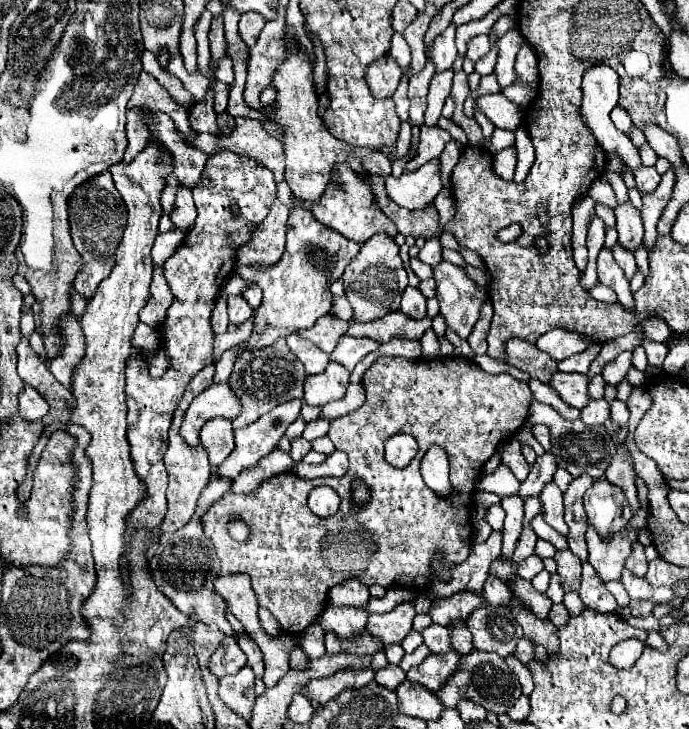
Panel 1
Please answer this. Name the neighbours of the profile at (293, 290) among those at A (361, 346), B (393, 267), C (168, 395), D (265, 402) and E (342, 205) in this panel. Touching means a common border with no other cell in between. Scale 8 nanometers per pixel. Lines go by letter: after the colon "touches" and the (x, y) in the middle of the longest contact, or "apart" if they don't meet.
A: apart
B: touches (351, 260)
C: touches (276, 191)
D: touches (270, 344)
E: touches (322, 222)

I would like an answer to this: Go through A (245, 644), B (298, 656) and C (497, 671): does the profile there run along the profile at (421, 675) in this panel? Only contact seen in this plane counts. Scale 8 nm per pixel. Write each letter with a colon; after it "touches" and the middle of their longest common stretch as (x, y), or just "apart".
A: apart
B: apart
C: touches (452, 674)

